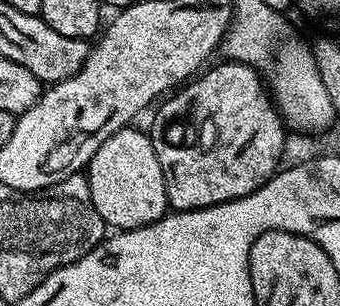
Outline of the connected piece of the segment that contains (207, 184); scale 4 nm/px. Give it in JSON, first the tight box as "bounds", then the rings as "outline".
{"bounds":[147,60,287,212],"outline":[[[232,60],[222,63],[222,66],[210,65],[200,76],[170,93],[152,111],[153,123],[147,126],[155,156],[159,156],[159,164],[163,168],[169,205],[177,212],[202,210],[247,196],[269,181],[279,170],[287,127],[266,83],[247,64]]]}

